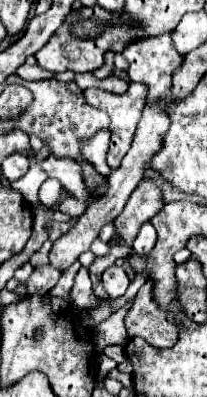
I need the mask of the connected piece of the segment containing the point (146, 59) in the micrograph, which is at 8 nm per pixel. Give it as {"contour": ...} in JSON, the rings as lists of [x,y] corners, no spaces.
{"contour":[[[169,34],[133,42],[123,50],[123,58],[129,62],[129,80],[149,86],[149,102],[169,94],[171,74],[183,62],[183,56],[173,50]]]}

